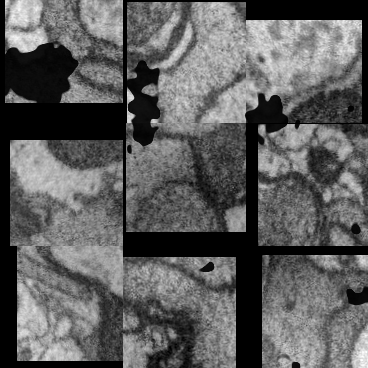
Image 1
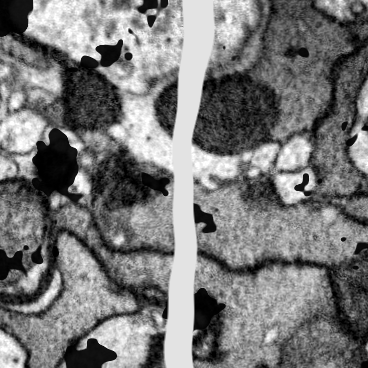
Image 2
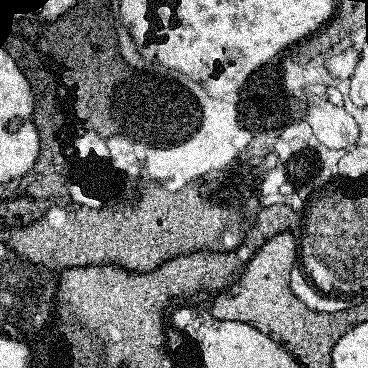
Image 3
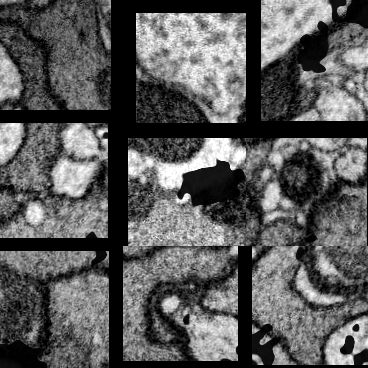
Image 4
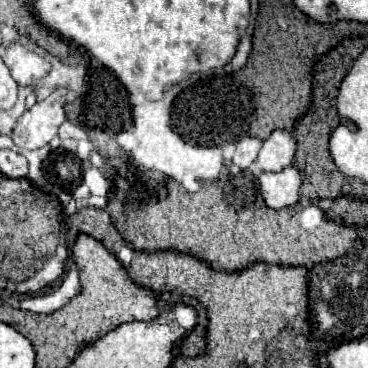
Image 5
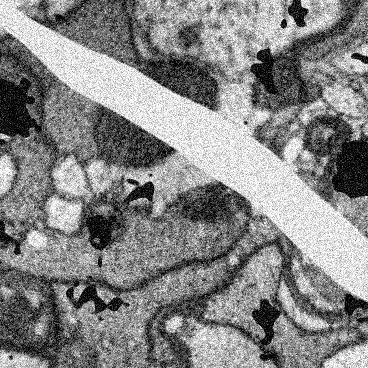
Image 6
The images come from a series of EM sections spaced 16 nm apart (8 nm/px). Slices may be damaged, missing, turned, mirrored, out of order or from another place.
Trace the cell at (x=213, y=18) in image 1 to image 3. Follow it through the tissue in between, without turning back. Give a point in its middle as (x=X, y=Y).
(x=262, y=298)

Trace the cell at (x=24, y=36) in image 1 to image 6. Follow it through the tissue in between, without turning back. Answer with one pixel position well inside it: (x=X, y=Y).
(x=63, y=216)

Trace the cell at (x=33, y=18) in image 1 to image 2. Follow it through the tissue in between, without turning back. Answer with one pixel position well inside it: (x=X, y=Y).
(x=296, y=154)

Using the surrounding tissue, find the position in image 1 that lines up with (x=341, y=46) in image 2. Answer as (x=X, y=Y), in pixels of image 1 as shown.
(x=331, y=300)

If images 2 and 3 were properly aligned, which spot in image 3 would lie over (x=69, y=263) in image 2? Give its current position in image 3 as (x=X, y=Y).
(x=281, y=262)

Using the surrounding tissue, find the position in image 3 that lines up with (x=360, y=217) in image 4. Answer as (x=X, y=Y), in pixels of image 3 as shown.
(x=353, y=206)

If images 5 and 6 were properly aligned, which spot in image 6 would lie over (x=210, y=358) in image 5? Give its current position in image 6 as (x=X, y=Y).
(x=147, y=366)

